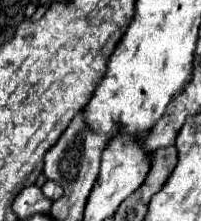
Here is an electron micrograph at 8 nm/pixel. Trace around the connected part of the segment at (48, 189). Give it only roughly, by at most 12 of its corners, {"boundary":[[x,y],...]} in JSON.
{"boundary":[[45,181],[41,187],[51,201],[63,195],[63,189],[55,181]]}

